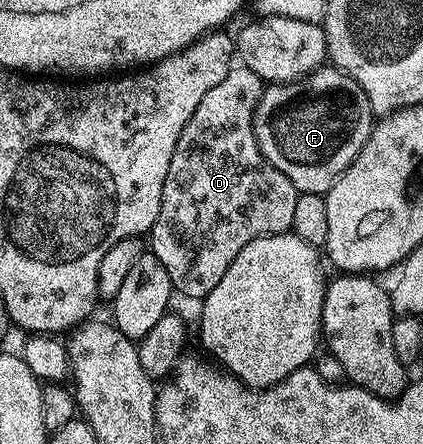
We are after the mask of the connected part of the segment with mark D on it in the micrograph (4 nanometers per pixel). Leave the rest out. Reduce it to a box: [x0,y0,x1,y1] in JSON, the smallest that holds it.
[149,65,299,300]

